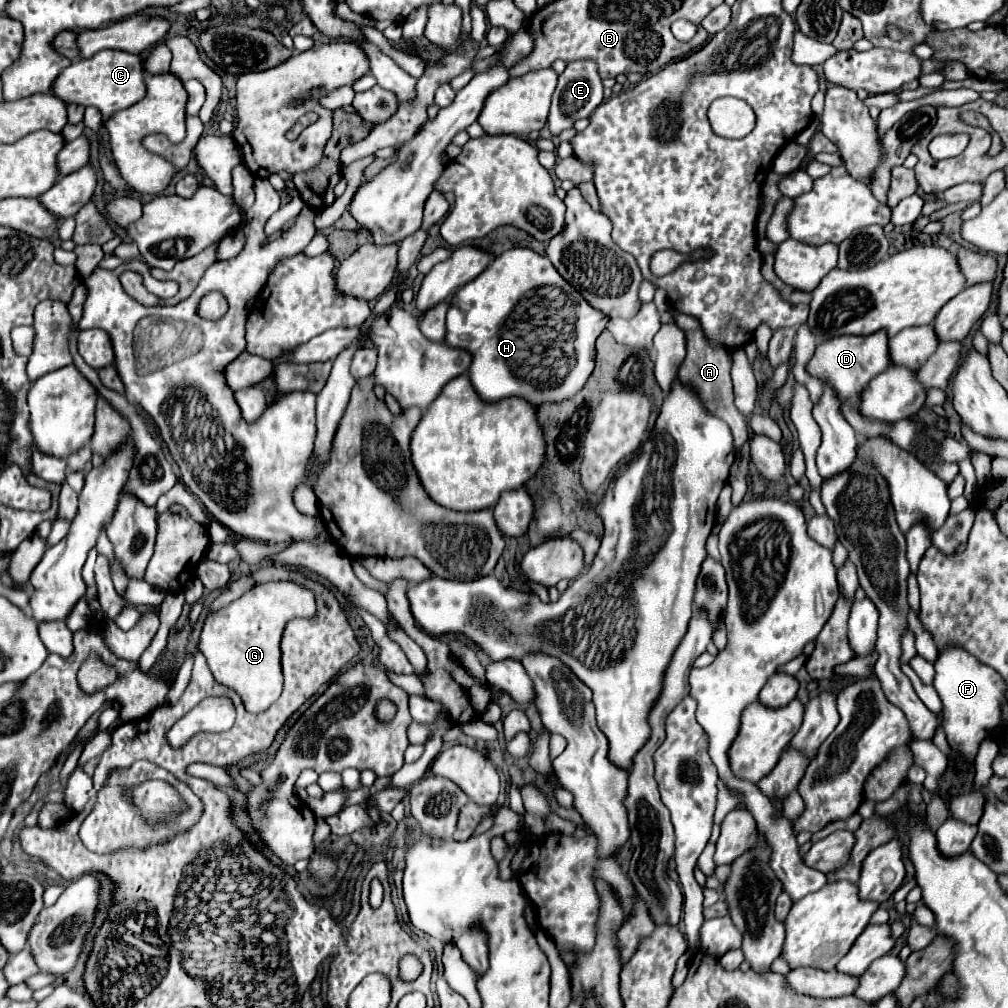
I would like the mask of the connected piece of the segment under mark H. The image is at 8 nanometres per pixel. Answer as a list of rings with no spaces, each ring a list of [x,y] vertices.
[[[517,247],[499,255],[477,279],[453,295],[447,311],[445,343],[473,355],[469,377],[481,399],[499,401],[517,395],[533,405],[541,405],[545,401],[569,399],[585,385],[595,367],[595,341],[607,321],[607,315],[595,311],[583,295],[557,273],[547,257]]]

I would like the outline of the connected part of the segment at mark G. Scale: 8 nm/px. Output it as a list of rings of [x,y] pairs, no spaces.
[[[295,581],[261,583],[227,607],[207,615],[197,649],[205,655],[215,681],[237,691],[249,713],[261,713],[275,703],[283,691],[279,647],[283,625],[291,619],[309,619],[315,611],[317,601],[311,589],[297,585]]]

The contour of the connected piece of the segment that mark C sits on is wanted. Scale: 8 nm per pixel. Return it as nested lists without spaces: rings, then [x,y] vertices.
[[[103,49],[89,59],[81,59],[81,61],[71,63],[53,83],[53,93],[59,95],[65,103],[77,103],[77,105],[85,105],[85,107],[93,105],[101,111],[103,115],[101,135],[105,147],[104,152],[111,161],[114,161],[114,158],[105,122],[115,111],[127,109],[145,97],[145,89],[147,89],[145,87],[145,73],[147,71],[145,71],[143,59],[139,55],[127,53],[127,51]]]

